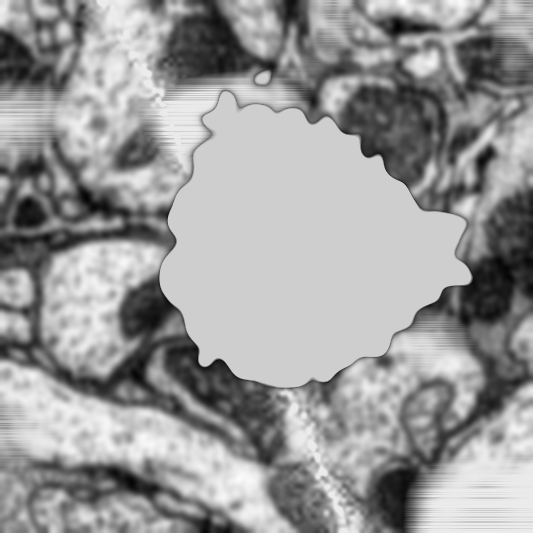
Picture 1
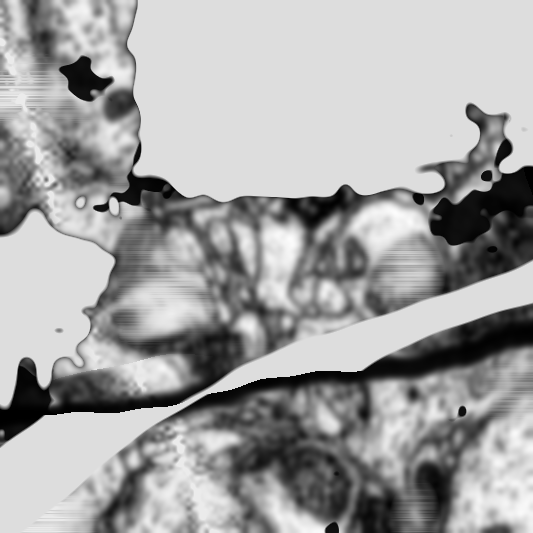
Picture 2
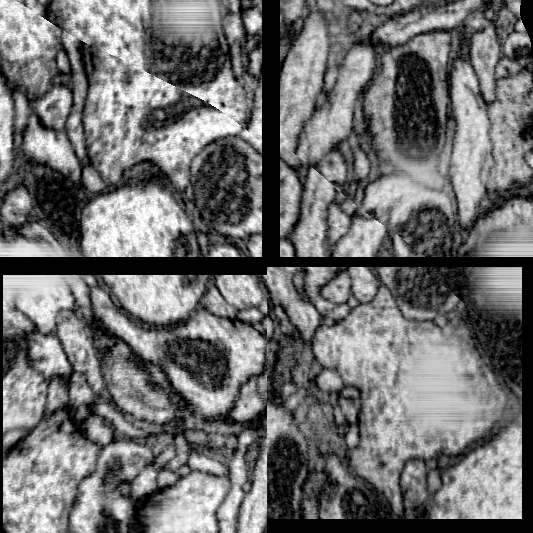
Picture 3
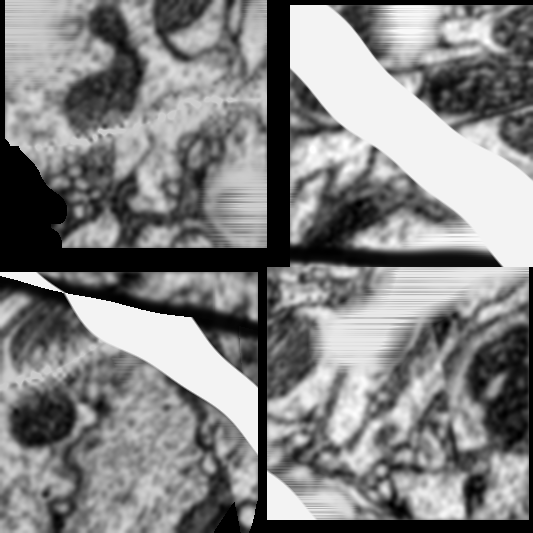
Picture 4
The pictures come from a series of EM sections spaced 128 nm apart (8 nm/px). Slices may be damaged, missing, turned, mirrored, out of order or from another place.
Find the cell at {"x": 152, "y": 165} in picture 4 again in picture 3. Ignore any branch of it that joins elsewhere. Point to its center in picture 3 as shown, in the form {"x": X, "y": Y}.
{"x": 257, "y": 59}

